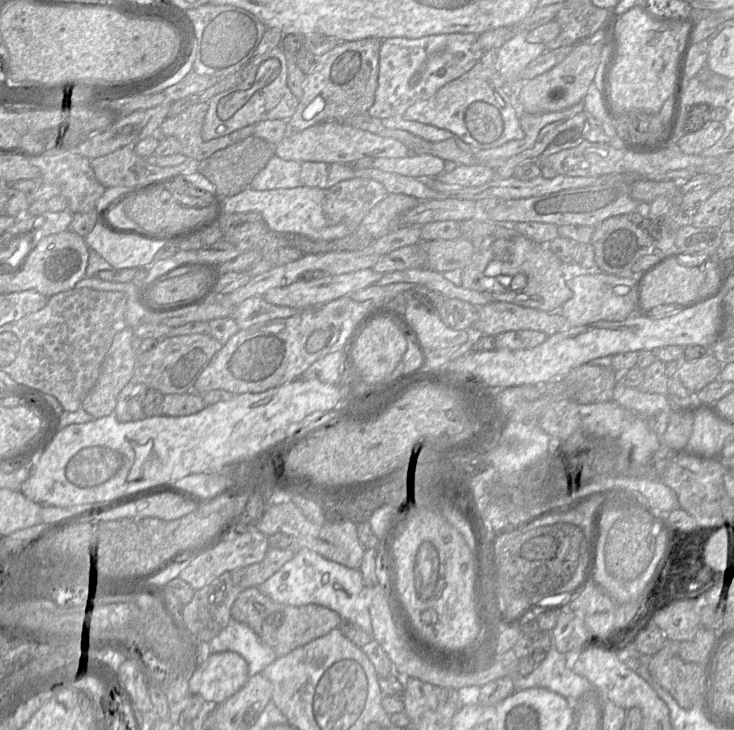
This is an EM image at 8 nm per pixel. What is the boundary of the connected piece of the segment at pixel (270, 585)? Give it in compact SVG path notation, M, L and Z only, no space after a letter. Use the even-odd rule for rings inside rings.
M297 548L295 556L258 586L258 589L278 603L327 607L337 612L341 619L356 623L373 637L370 611L366 604L366 586L359 568L349 568L307 548Z

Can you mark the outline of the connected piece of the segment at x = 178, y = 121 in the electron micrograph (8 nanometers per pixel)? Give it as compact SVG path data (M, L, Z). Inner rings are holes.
M208 103L190 106L177 116L168 117L159 127L159 137L174 137L182 146L182 153L191 162L200 162L215 152L254 134L254 125L246 126L229 135L204 142L202 128Z

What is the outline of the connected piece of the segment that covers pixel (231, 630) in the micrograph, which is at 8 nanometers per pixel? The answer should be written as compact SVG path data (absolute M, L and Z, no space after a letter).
M232 618L207 645L209 653L232 651L243 657L248 665L248 678L262 673L277 659L273 649L262 643L249 626Z

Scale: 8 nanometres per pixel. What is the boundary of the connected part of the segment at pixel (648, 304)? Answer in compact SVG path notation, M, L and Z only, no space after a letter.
M668 260L644 279L640 307L654 310L667 303L685 303L694 299L706 278L705 269L686 267L676 260Z

